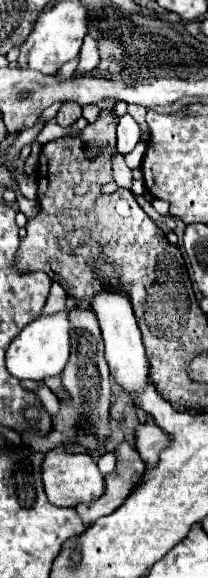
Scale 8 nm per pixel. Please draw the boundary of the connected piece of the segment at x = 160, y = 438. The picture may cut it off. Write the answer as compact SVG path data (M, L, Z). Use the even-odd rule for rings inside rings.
M138 424L134 430L136 450L146 464L156 466L158 454L168 446L168 436L156 424Z

